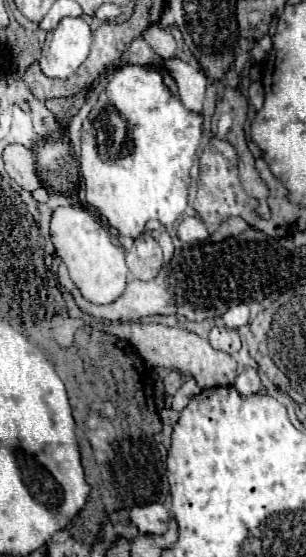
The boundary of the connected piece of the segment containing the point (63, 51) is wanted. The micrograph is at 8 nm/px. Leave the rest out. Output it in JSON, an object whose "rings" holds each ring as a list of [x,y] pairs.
{"rings":[[[62,18],[56,30],[50,30],[40,68],[48,78],[70,78],[86,60],[92,44],[92,32],[86,18]]]}

